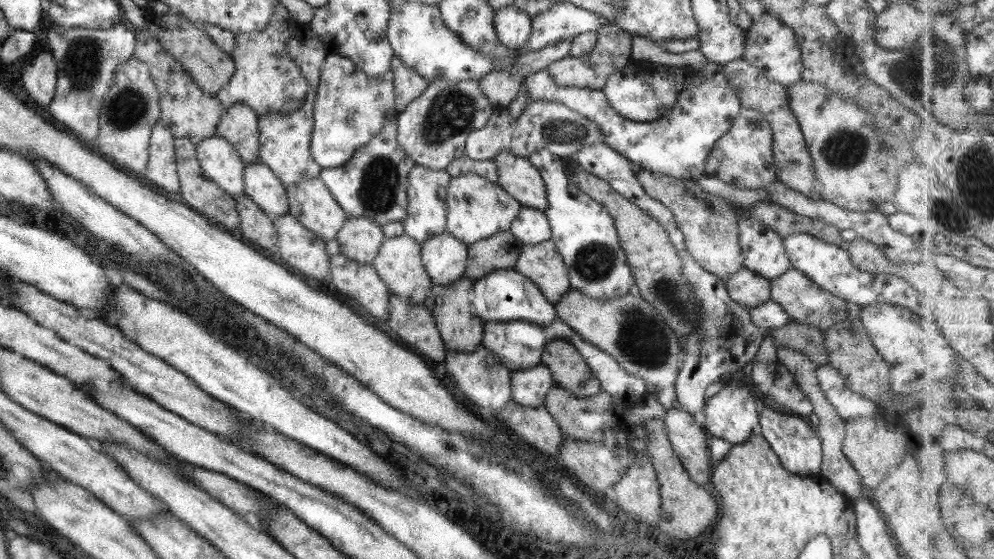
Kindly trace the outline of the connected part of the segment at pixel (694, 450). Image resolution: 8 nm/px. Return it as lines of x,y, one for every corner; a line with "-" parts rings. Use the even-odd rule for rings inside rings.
678,406
668,409
663,421
673,451
679,456
689,477
701,487
708,484
713,473
710,435
696,423
693,415

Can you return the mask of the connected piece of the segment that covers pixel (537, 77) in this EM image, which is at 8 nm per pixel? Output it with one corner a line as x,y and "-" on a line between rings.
709,62
699,70
705,73
705,80
680,92
677,97
678,104
674,105
666,116
652,122
622,118
622,115
610,106
601,90
558,86
551,79
547,69
530,73
523,78
521,84
527,90
530,101
544,99
561,102
595,122
599,126
601,140
632,162
634,167
677,179
698,181
705,176
705,164
713,145
729,131
742,108
739,96
723,75
722,65

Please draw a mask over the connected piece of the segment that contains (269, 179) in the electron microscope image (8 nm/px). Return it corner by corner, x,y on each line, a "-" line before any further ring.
261,161
245,167
245,194
253,200
271,221
289,214
289,202
284,185

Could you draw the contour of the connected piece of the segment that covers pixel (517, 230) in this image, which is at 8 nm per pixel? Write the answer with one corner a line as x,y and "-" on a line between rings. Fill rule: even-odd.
522,206
509,231
523,246
551,241
548,217
541,210

